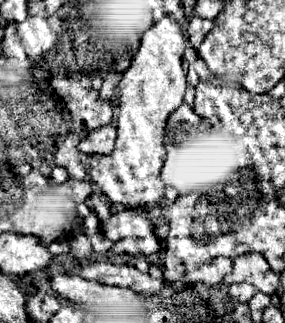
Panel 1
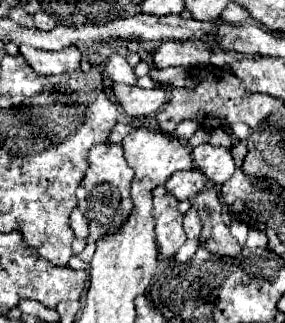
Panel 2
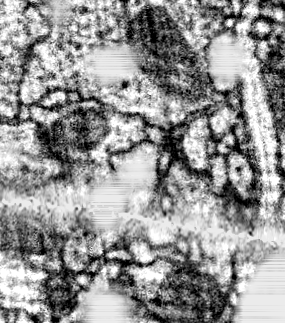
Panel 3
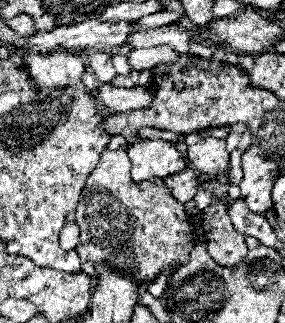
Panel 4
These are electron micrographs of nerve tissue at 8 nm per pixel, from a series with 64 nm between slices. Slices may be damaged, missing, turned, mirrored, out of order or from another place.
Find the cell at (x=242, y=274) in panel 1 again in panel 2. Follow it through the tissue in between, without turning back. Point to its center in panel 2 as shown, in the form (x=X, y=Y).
(x=44, y=64)

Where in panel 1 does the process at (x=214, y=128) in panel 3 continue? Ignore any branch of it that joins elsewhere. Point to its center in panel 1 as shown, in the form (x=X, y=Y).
(x=146, y=246)

